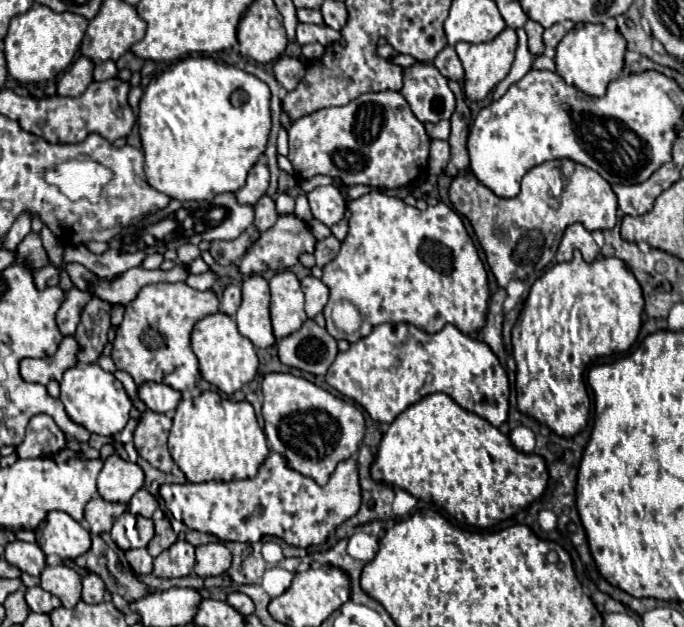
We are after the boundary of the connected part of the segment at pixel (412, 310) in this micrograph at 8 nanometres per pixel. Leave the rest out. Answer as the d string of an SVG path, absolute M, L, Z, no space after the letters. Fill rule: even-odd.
M366 193L360 199L348 205L352 211L348 219L348 235L342 241L340 253L322 269L322 281L330 289L328 305L324 307L326 329L336 339L346 339L348 343L356 343L358 339L370 335L370 331L382 323L412 323L424 333L438 333L446 323L458 327L464 335L476 335L486 323L488 309L488 273L480 255L470 239L462 217L442 201L426 211L406 205L402 199L388 197L382 193ZM336 301L350 301L358 307L362 315L362 327L346 335L338 331L330 319L332 305Z

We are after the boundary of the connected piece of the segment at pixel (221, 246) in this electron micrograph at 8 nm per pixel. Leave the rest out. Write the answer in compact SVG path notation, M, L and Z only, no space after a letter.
M244 231L240 237L232 241L212 241L210 253L218 265L226 267L226 265L238 263L238 259L242 259L242 255L246 253L248 245L250 245L250 233Z

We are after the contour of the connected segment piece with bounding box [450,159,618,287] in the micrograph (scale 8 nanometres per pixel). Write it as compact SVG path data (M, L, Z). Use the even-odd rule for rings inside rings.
M558 159L532 167L522 177L522 191L512 199L496 197L490 189L480 185L470 171L460 173L450 185L450 201L474 227L500 287L506 287L512 279L526 279L532 271L546 269L568 225L582 223L588 231L612 229L618 209L618 197L600 173Z

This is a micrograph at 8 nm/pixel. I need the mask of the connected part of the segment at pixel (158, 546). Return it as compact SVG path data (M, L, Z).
M162 511L154 513L154 525L156 525L156 535L154 539L148 543L148 553L152 557L160 555L164 549L168 549L174 541L176 541L176 533L170 527L170 521L164 517Z

